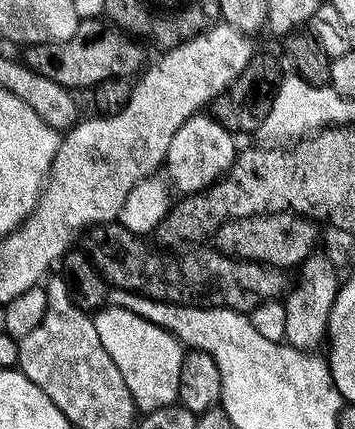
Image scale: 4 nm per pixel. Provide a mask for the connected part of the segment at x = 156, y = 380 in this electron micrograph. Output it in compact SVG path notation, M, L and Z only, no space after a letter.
M104 307L94 314L93 320L97 335L105 351L113 359L117 371L125 379L125 387L129 387L136 406L140 410L150 411L176 404L179 372L185 356L185 349L179 338L151 321L144 321L129 307Z

